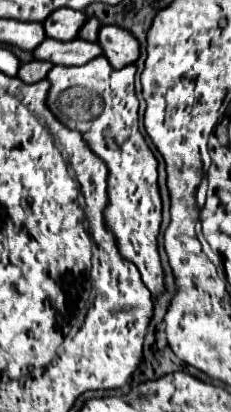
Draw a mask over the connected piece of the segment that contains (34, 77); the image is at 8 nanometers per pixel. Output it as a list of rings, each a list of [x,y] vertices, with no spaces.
[[[30,61],[30,63],[24,63],[18,71],[18,77],[24,81],[24,83],[36,83],[36,81],[42,81],[46,79],[48,71],[52,69],[54,65],[48,63],[48,61]]]

